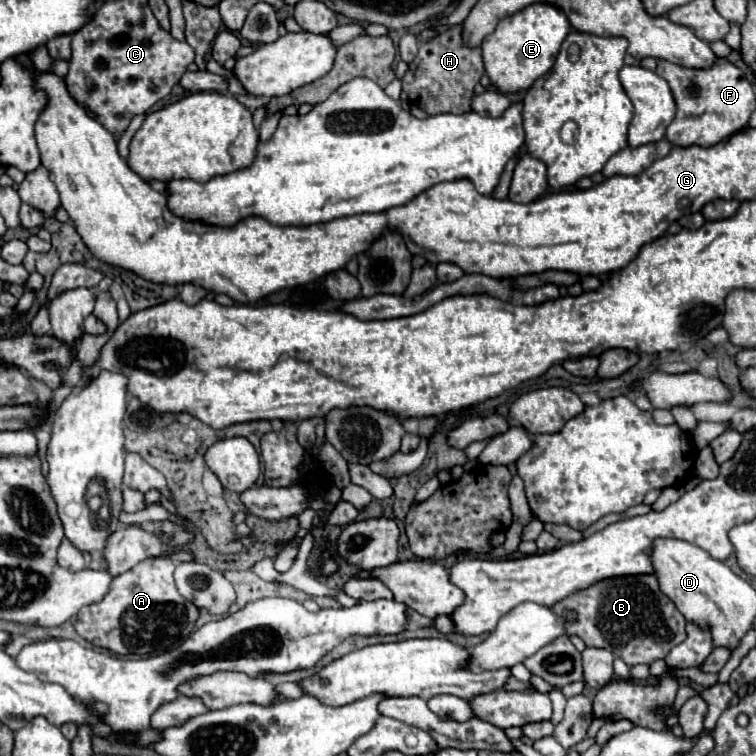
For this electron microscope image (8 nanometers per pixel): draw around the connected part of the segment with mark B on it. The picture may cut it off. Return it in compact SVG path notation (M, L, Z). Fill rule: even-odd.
M654 574L600 580L584 590L572 592L554 604L552 612L564 620L568 636L582 638L588 648L604 648L620 656L628 666L652 664L654 660L666 658L666 654L686 638L686 620L672 600L662 594ZM566 612L576 612L576 618L568 620Z

